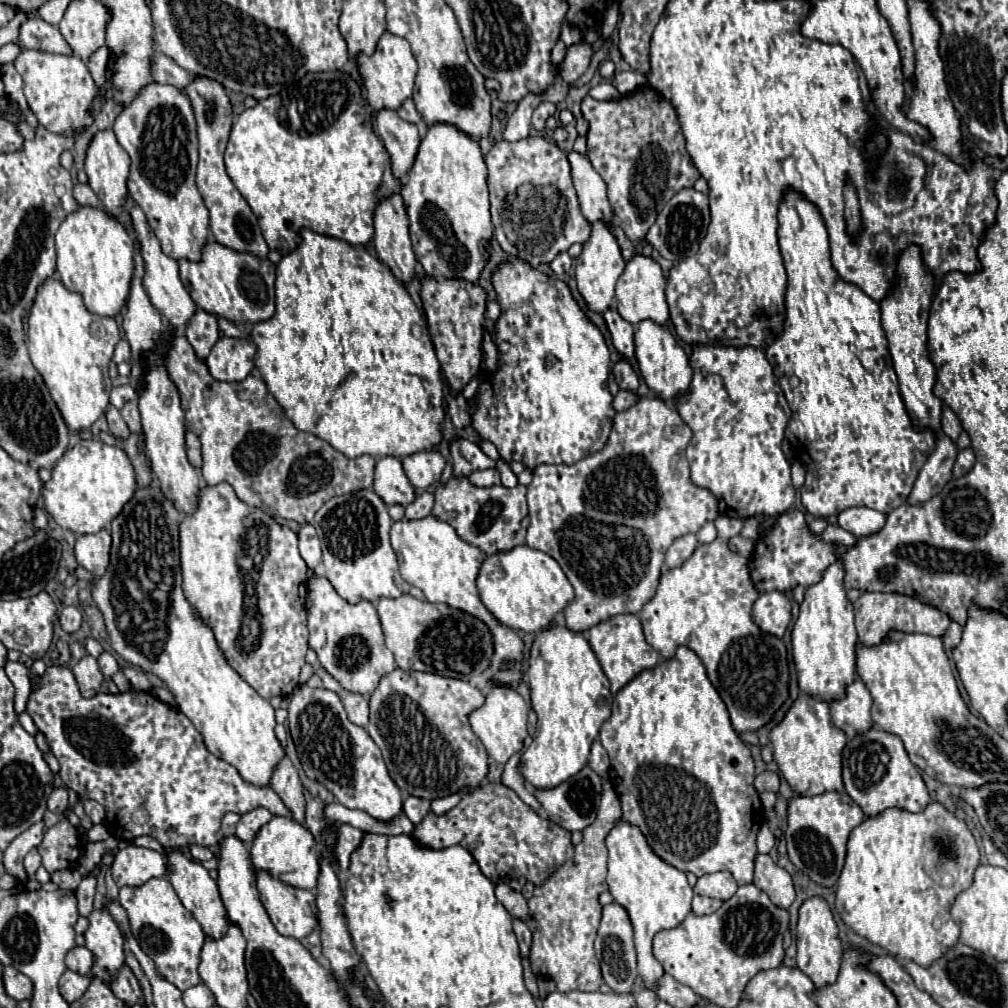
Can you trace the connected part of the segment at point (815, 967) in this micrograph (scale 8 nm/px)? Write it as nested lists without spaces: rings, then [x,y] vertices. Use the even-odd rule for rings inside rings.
[[[809,898],[799,908],[797,922],[797,968],[807,974],[817,988],[837,982],[839,966],[843,960],[843,944],[837,936],[837,924],[823,898]]]

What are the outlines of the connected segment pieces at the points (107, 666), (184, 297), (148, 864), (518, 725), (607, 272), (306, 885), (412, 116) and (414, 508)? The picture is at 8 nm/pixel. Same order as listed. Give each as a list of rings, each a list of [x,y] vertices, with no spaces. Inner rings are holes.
[[[101,652],[101,656],[97,658],[97,662],[99,662],[99,668],[105,674],[105,678],[111,678],[115,672],[119,672],[117,660],[109,652]]]
[[[131,198],[127,200],[127,212],[131,214],[131,220],[133,220],[137,238],[139,238],[139,242],[141,242],[141,254],[143,254],[143,260],[145,260],[145,278],[143,278],[143,286],[145,286],[149,298],[151,298],[151,304],[161,312],[161,316],[163,316],[173,328],[187,326],[187,324],[191,322],[191,318],[193,318],[197,306],[195,306],[195,302],[191,300],[187,288],[183,286],[183,282],[181,282],[181,278],[179,278],[179,264],[177,264],[177,260],[167,258],[167,256],[161,252],[159,240],[155,238],[153,230],[149,228],[143,210],[141,210]]]
[[[129,844],[127,848],[123,848],[115,854],[111,874],[119,888],[123,888],[123,886],[137,888],[137,886],[143,886],[151,878],[165,876],[167,862],[165,862],[165,856],[155,850]]]
[[[489,684],[485,704],[469,716],[469,722],[473,732],[479,736],[479,740],[487,748],[487,754],[495,762],[505,764],[515,752],[523,748],[523,740],[527,738],[527,704],[513,688]]]
[[[603,222],[593,224],[591,238],[583,244],[583,252],[577,258],[577,266],[575,266],[575,280],[577,280],[579,294],[583,296],[591,312],[603,314],[605,310],[611,308],[611,302],[615,298],[615,284],[623,274],[623,270],[625,270],[625,262],[621,258],[621,250],[613,236],[613,230]]]
[[[273,816],[273,820],[259,830],[251,846],[251,862],[257,870],[265,870],[275,880],[281,880],[289,886],[303,890],[313,890],[317,886],[317,876],[319,876],[317,842],[305,826],[297,824],[291,818]]]
[[[409,98],[407,102],[403,102],[403,106],[397,110],[397,114],[399,114],[405,122],[411,122],[411,124],[417,124],[419,128],[423,128],[423,126],[421,126],[419,112],[415,110],[415,104],[413,104],[413,100],[411,100],[411,98]]]
[[[429,492],[419,494],[417,500],[411,506],[407,506],[405,518],[407,520],[421,520],[431,514],[431,508],[433,508],[433,494],[429,494]]]

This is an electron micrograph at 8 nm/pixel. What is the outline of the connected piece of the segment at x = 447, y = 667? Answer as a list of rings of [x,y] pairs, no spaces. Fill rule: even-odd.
[[[409,594],[399,598],[381,598],[377,614],[385,632],[385,644],[395,654],[401,670],[419,670],[439,676],[471,680],[489,668],[493,640],[489,628],[467,612],[445,604],[429,604]]]

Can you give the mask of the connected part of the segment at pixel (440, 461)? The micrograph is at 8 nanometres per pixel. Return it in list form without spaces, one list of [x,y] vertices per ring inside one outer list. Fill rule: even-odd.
[[[423,450],[403,458],[403,470],[409,482],[419,490],[425,490],[431,484],[437,484],[443,468],[445,468],[445,458],[437,450],[429,450],[429,452]]]

